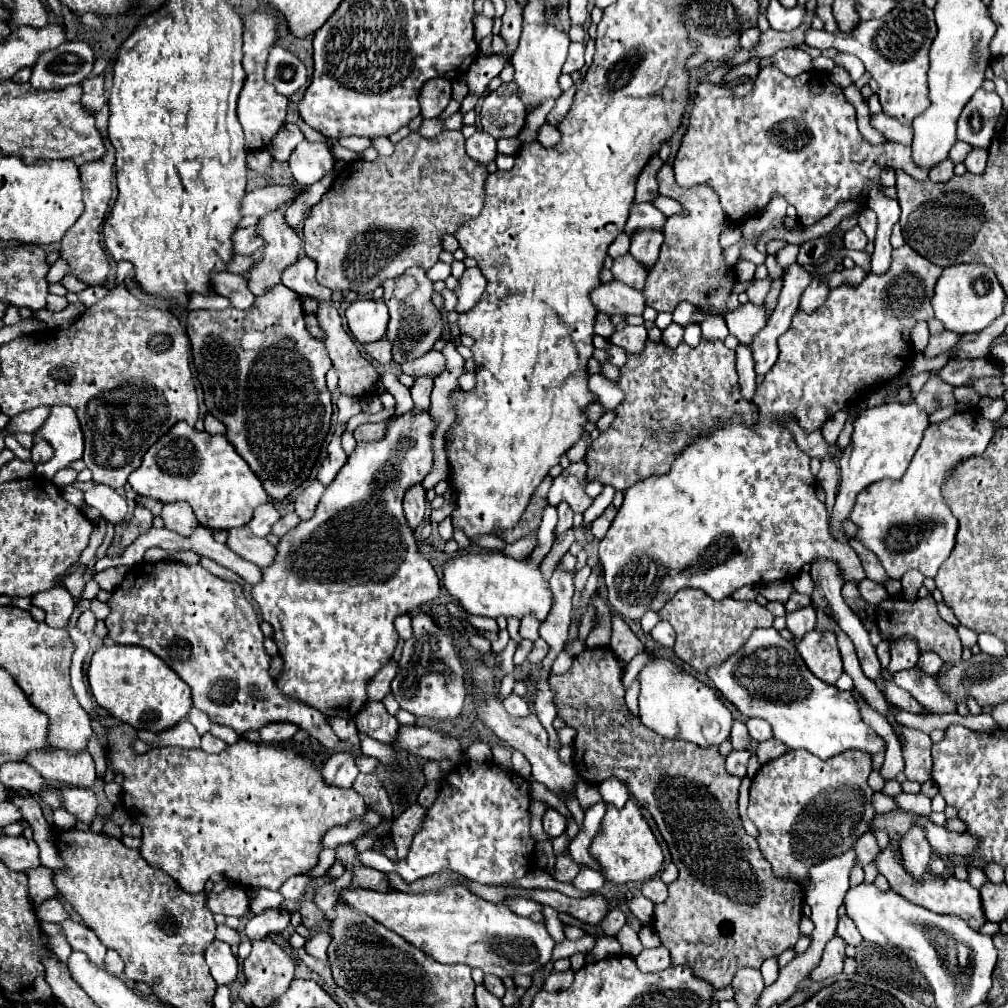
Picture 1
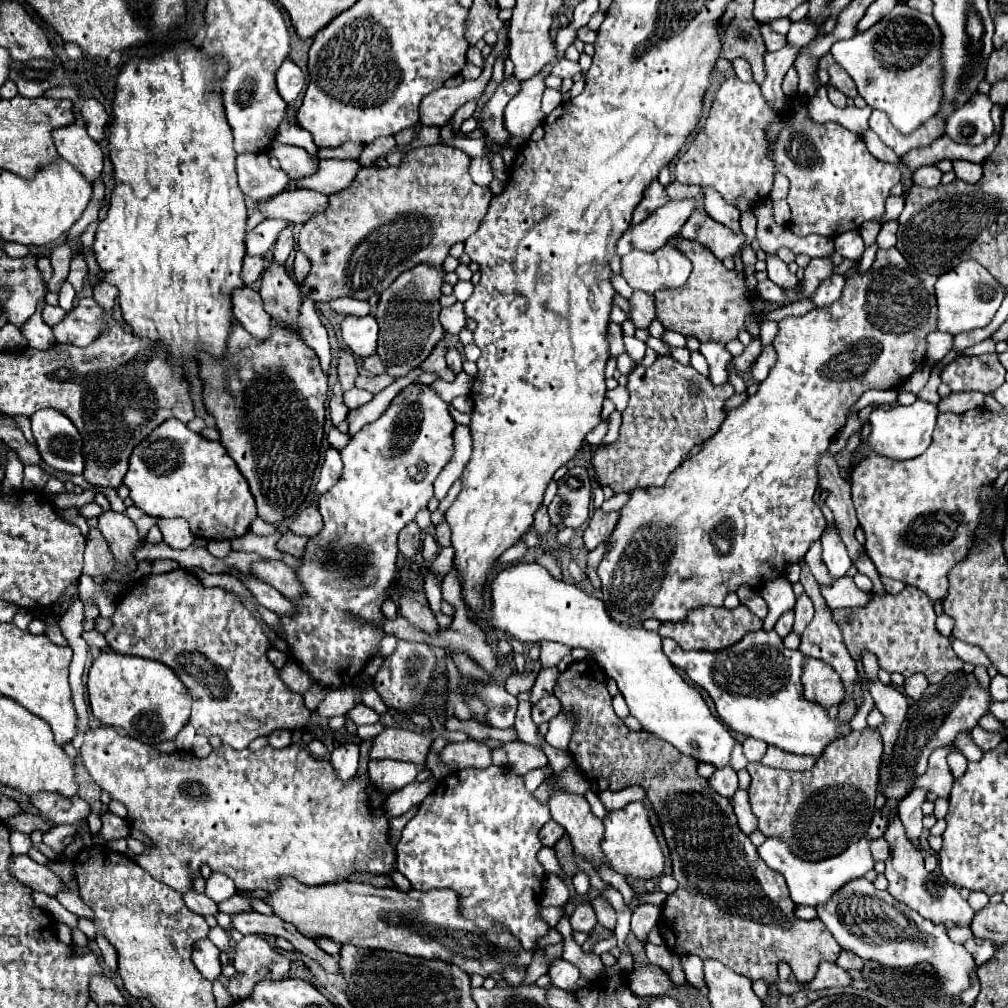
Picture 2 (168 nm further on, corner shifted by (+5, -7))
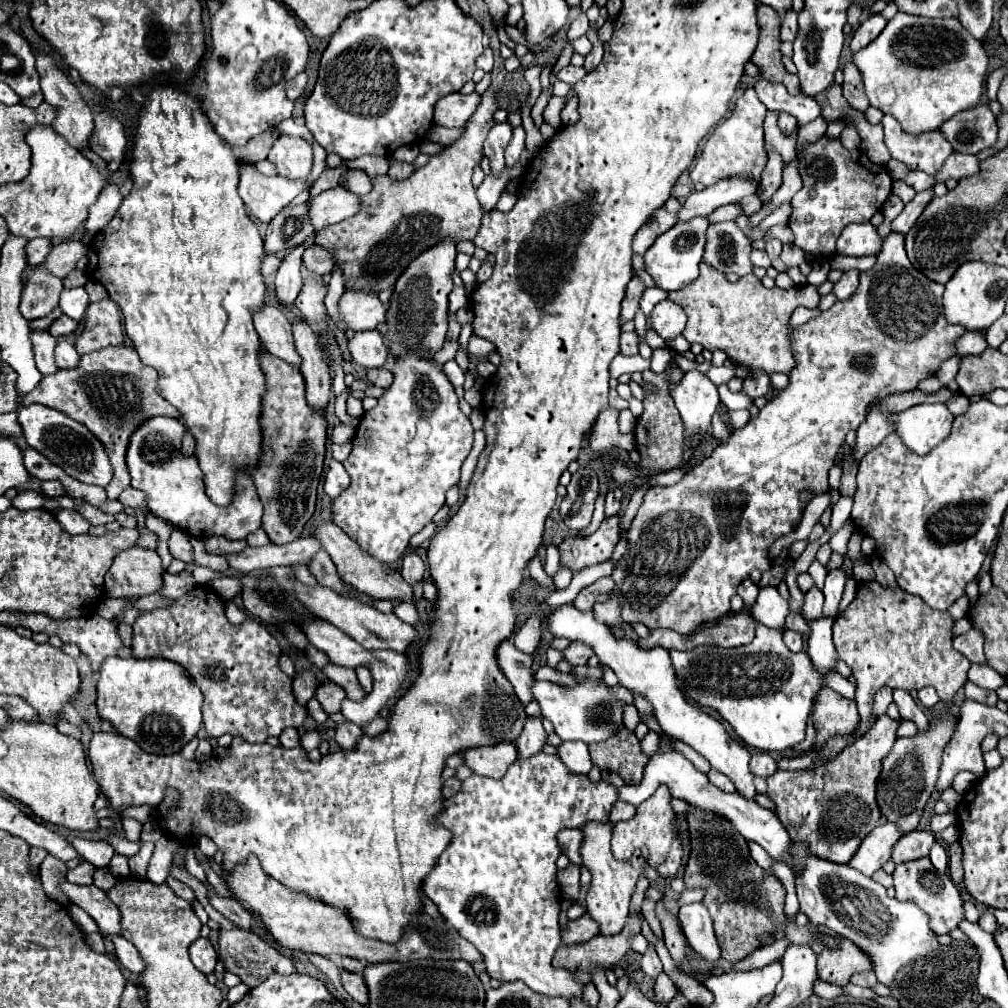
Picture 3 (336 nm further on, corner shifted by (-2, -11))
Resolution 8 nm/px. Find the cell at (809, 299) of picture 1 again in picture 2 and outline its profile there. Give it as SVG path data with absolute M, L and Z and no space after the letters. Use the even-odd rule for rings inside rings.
M830 275L812 295L812 301L816 303L816 307L826 307L826 305L832 305L836 299L840 299L844 283L846 279L842 275Z

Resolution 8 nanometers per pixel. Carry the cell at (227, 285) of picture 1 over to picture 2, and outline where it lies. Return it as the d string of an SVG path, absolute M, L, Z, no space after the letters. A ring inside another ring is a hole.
M242 287L232 293L232 303L234 303L236 321L240 321L240 325L248 333L252 333L256 339L270 337L272 319L264 311L262 297L258 291L254 291L250 287Z

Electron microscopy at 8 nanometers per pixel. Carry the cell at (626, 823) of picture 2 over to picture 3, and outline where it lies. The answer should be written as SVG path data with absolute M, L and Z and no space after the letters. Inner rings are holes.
M661 785L647 801L643 801L637 807L637 813L633 819L629 821L619 821L613 827L613 839L611 839L611 851L617 859L629 859L633 855L635 849L643 849L647 847L649 851L649 865L661 875L661 877L673 877L681 865L681 841L679 841L679 827L675 821L675 811L669 805L669 789L665 789L665 785Z

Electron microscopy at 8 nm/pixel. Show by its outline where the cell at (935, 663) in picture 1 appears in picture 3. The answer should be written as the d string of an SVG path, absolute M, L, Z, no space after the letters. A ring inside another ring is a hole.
M923 687L919 691L919 701L921 701L923 707L933 707L939 701L939 697L937 697L937 693L935 693L933 687Z

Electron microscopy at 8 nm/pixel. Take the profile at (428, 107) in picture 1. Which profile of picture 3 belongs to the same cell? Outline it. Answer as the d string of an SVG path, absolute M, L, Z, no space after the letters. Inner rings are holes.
M477 91L463 95L463 93L451 93L437 101L433 121L441 127L463 127L469 117L475 113L477 105L481 103L481 95Z

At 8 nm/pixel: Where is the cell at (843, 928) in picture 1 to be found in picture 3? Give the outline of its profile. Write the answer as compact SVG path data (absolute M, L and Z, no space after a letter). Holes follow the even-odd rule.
M863 971L863 973L855 973L851 977L853 985L861 985L861 987L873 987L877 983L877 977L873 971Z

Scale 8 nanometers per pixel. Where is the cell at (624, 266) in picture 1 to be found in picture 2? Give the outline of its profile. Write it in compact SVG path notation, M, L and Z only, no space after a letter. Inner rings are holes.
M680 235L670 237L662 249L654 253L634 251L622 257L622 275L632 289L656 293L660 289L682 287L692 271L692 263L678 251L676 241Z

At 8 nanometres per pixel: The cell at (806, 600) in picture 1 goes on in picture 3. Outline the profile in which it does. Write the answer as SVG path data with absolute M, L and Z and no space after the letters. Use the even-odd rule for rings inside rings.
M787 629L787 631L783 633L783 641L785 641L785 645L787 645L793 653L797 653L797 651L803 649L801 637L803 637L803 635L801 635L799 631L791 631L791 629Z

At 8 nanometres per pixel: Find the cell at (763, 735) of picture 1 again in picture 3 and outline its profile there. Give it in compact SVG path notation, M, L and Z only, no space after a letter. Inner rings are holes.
M755 751L751 755L749 767L751 767L751 773L759 775L759 777L769 777L773 771L777 771L775 759L769 753L765 753L765 751Z

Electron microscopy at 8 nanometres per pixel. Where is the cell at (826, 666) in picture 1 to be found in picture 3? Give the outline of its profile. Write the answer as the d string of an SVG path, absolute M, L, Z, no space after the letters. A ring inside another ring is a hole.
M823 687L813 707L813 725L817 729L815 747L821 747L831 735L849 735L857 729L857 715L853 699L845 699L831 687Z

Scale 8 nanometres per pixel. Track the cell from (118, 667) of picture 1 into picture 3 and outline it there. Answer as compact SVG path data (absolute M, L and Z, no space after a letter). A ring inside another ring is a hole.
M109 657L101 667L101 677L97 681L97 715L111 721L111 725L125 737L137 741L137 745L155 755L179 753L185 743L189 743L201 729L201 703L203 695L193 685L191 677L181 669L181 665L167 659L121 659Z

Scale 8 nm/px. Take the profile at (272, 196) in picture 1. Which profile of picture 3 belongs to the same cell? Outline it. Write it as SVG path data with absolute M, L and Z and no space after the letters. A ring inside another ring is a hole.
M335 187L311 199L307 213L315 231L321 231L333 223L353 217L357 209L359 209L357 195L345 191L343 187Z

